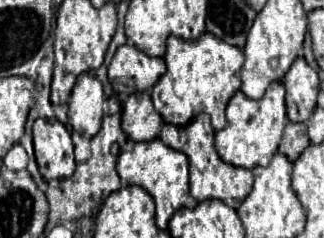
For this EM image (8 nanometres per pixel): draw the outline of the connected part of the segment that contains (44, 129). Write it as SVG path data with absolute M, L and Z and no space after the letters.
M56 118L34 122L34 152L44 180L64 180L74 174L74 144L68 128Z

